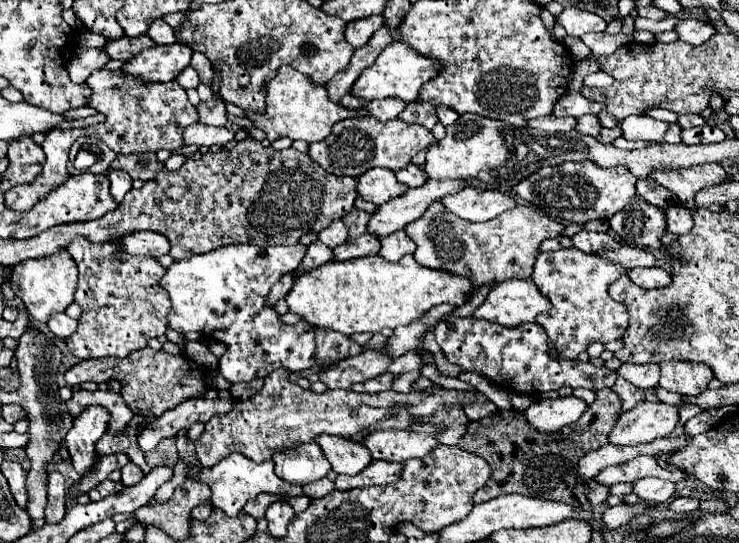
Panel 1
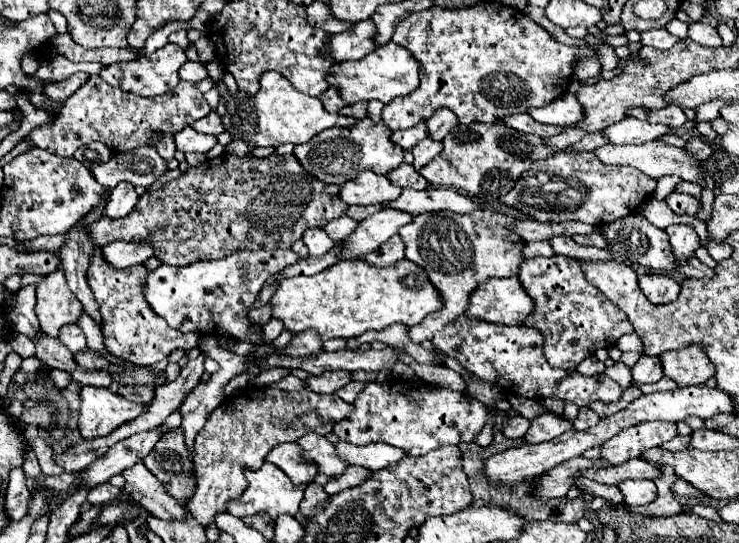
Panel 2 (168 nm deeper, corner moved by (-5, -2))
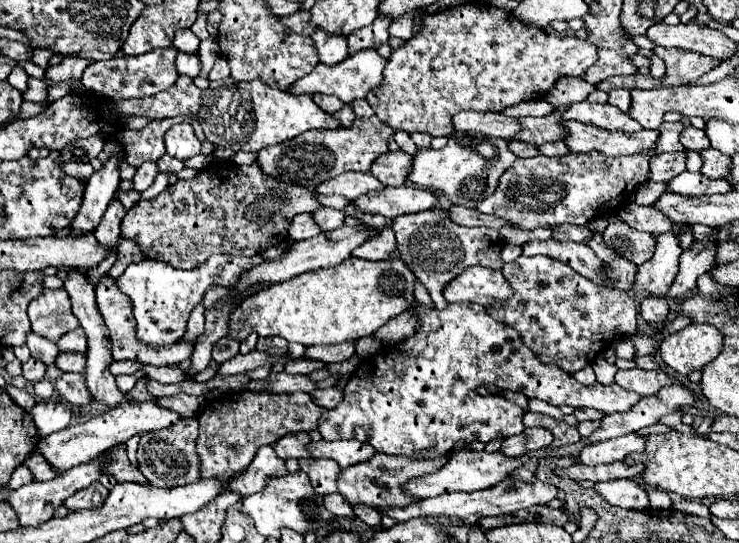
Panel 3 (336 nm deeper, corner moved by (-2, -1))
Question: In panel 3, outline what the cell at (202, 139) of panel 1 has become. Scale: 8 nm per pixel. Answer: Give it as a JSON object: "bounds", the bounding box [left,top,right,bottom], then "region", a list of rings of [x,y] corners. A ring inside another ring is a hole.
{"bounds":[164,123,202,161],"region":[[[188,123],[170,127],[164,135],[164,143],[166,143],[166,153],[176,159],[182,159],[182,161],[198,155],[200,147],[202,147],[202,143],[198,141],[198,137],[194,133],[194,127]]]}

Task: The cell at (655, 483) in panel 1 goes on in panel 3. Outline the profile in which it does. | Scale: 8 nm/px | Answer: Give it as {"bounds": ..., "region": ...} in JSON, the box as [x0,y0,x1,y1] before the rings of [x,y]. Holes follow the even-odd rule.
{"bounds":[594,479,648,509],"region":[[[616,479],[596,483],[594,487],[610,505],[622,509],[648,509],[648,495],[634,479]]]}

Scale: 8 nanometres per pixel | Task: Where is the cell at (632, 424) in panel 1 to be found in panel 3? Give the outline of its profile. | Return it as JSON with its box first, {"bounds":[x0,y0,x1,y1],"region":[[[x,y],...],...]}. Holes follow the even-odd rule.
{"bounds":[578,433,648,465],"region":[[[628,433],[624,437],[608,439],[596,445],[586,445],[578,457],[584,465],[604,465],[614,461],[624,461],[624,457],[630,453],[644,453],[646,441],[648,439],[644,435]]]}

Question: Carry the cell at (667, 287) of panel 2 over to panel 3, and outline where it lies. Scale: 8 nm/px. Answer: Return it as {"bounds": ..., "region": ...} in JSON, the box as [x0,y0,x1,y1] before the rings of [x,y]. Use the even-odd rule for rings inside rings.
{"bounds":[640,297,670,321],"region":[[[642,297],[640,301],[640,315],[644,317],[644,321],[666,321],[670,313],[670,305],[664,297]]]}

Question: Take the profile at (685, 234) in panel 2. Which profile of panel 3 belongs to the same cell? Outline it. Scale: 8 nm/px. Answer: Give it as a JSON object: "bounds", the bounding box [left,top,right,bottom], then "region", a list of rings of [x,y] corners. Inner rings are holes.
{"bounds":[636,231,682,297],"region":[[[668,231],[656,237],[656,253],[644,265],[638,265],[636,271],[636,289],[642,295],[664,297],[678,273],[678,257],[682,253],[680,239],[676,233]]]}

